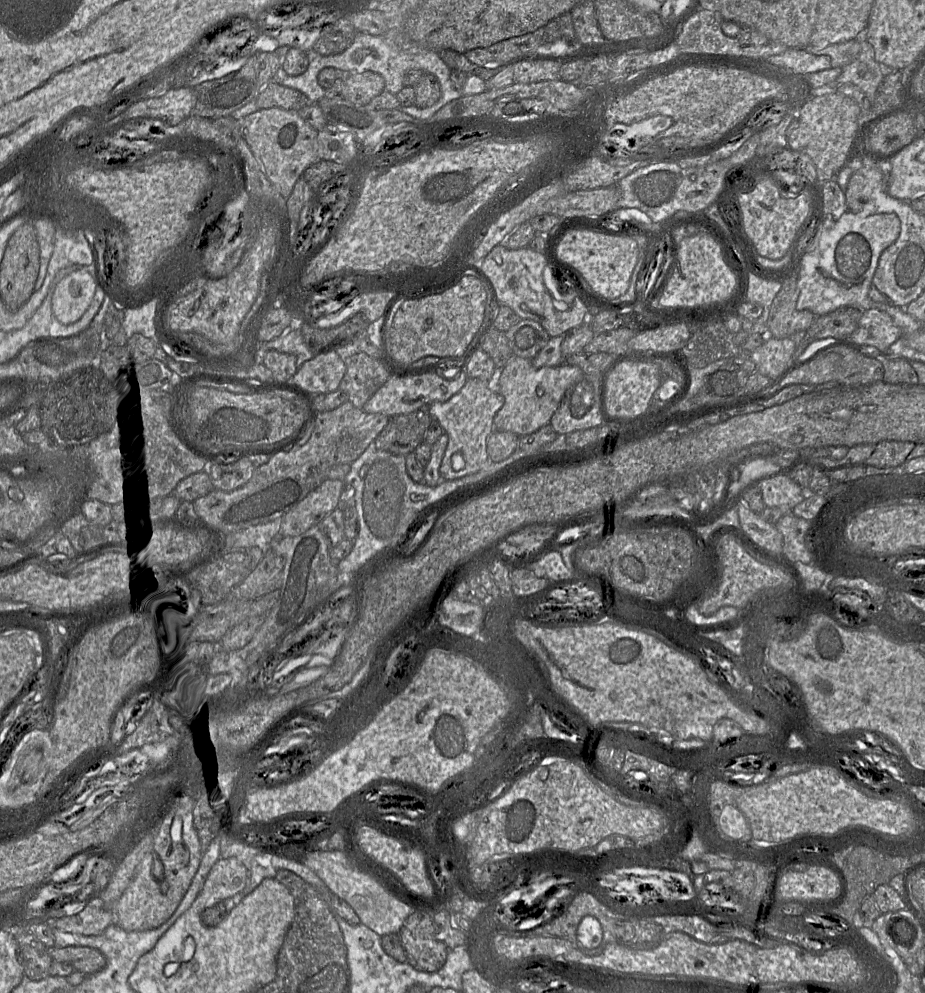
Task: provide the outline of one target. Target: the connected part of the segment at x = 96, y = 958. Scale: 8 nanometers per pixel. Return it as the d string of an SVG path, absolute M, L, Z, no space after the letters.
M66 946L48 948L55 961L71 964L75 970L93 974L106 966L106 958L98 949L86 946Z

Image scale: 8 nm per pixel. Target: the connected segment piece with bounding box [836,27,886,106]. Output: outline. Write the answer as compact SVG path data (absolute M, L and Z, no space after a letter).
M866 27L855 37L855 40L861 45L861 51L853 62L842 67L842 72L836 79L836 84L851 83L856 85L867 95L872 106L886 69L875 60L873 47L867 41L867 33Z

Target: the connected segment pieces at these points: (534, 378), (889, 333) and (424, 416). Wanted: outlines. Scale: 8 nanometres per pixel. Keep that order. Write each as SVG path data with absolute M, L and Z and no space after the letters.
M512 354L493 383L504 398L503 406L493 419L493 431L525 436L548 425L567 389L581 381L583 374L579 367L565 362L555 367L535 368L531 360Z
M877 308L863 310L858 327L850 338L879 349L887 349L902 337L902 330L891 316Z
M423 405L408 414L389 417L386 427L373 444L391 454L406 456L424 442L430 423L429 405Z

